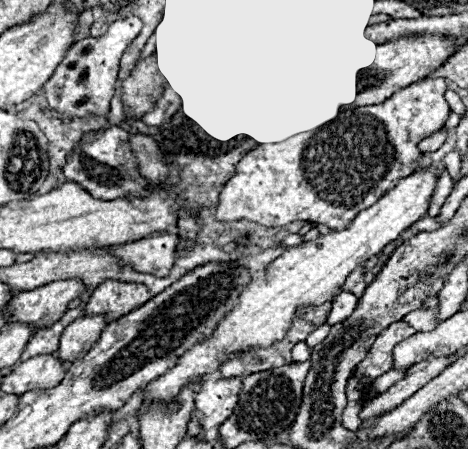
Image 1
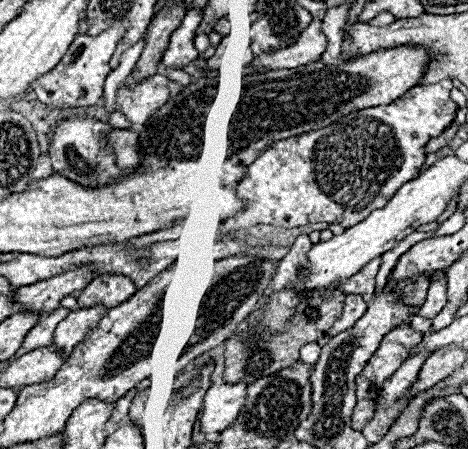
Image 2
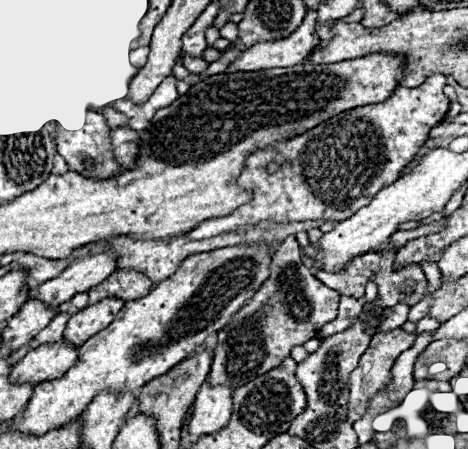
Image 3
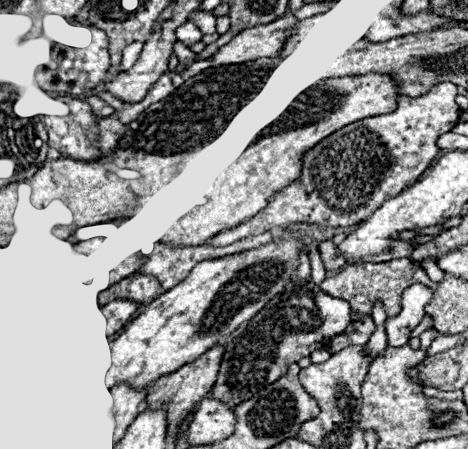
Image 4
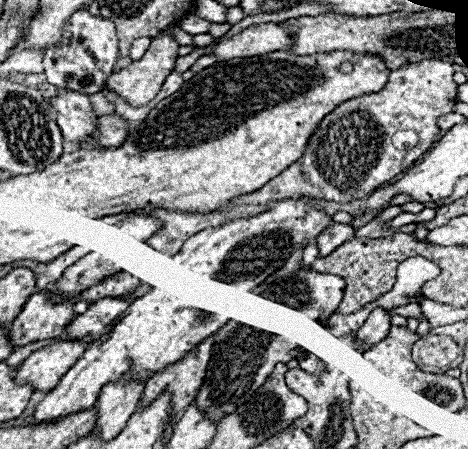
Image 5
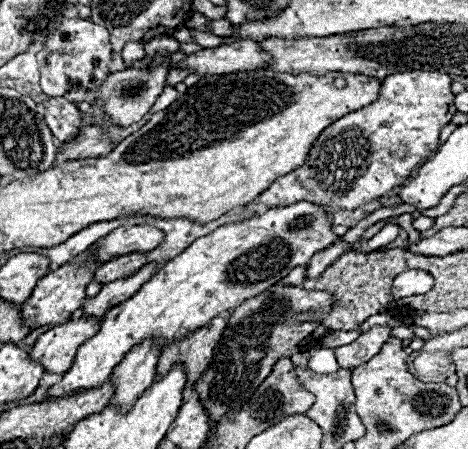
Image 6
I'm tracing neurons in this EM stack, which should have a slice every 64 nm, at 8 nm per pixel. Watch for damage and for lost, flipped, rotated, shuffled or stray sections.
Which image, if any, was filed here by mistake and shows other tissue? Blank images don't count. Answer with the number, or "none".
none

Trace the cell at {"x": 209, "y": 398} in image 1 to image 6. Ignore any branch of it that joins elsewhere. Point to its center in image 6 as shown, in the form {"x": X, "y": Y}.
{"x": 192, "y": 426}

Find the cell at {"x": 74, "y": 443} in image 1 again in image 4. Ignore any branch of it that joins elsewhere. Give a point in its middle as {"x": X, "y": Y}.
{"x": 123, "y": 403}

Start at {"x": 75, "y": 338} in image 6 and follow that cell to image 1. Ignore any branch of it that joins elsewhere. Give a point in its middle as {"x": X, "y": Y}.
{"x": 40, "y": 371}

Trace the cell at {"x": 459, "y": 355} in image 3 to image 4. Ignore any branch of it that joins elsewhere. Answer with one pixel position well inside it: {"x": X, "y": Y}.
{"x": 450, "y": 371}

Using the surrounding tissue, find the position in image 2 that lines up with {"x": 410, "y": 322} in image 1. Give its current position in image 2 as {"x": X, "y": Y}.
{"x": 417, "y": 323}

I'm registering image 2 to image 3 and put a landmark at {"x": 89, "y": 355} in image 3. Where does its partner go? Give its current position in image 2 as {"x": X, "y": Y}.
{"x": 81, "y": 354}

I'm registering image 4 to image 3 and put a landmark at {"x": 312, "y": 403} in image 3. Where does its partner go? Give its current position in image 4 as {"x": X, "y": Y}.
{"x": 320, "y": 412}

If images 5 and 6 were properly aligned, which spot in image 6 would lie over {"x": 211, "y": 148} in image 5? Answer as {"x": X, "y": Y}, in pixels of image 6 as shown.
{"x": 203, "y": 163}

